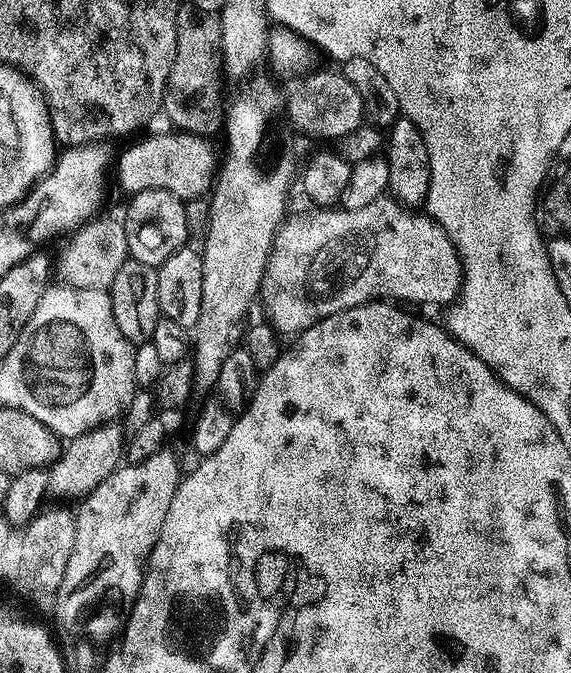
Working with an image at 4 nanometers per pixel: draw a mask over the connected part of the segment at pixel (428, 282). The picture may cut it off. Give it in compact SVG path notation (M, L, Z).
M388 194L379 196L370 202L370 206L360 209L340 206L308 211L312 212L289 215L277 228L264 267L264 281L260 283L258 300L264 303L267 323L277 333L299 334L322 322L322 318L330 318L330 314L373 302L409 300L412 304L446 306L459 293L462 283L460 255L456 253L446 230L442 230L431 216L405 208Z

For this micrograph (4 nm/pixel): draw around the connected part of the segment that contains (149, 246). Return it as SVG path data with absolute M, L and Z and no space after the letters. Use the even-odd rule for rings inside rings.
M143 188L131 197L128 209L122 213L126 230L126 246L131 259L146 262L146 266L157 269L166 258L189 243L186 228L185 201L179 200L164 188Z

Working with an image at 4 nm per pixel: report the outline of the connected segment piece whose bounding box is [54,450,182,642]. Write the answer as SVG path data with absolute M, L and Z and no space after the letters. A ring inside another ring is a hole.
M161 450L158 454L154 454L150 458L139 462L128 462L116 469L110 474L110 478L106 478L106 482L98 482L98 486L94 486L94 490L89 496L83 497L79 501L78 507L75 509L76 529L74 530L74 550L70 550L70 562L66 562L66 574L62 578L62 586L60 587L60 595L54 601L54 607L60 611L60 616L68 624L80 624L81 637L87 638L89 641L108 640L119 637L124 630L124 623L128 621L128 616L132 613L134 602L140 593L140 587L144 581L144 570L148 566L148 555L154 550L154 542L158 542L158 534L162 534L162 522L166 522L166 510L170 510L170 502L176 493L176 487L181 482L182 471L180 472L180 464L176 461L176 456L169 450Z

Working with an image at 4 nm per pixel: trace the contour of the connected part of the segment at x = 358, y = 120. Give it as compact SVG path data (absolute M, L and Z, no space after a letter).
M313 70L307 76L301 76L296 85L288 92L288 120L304 136L313 136L316 140L338 142L341 137L358 130L366 117L358 90L344 77L343 71L319 72Z

